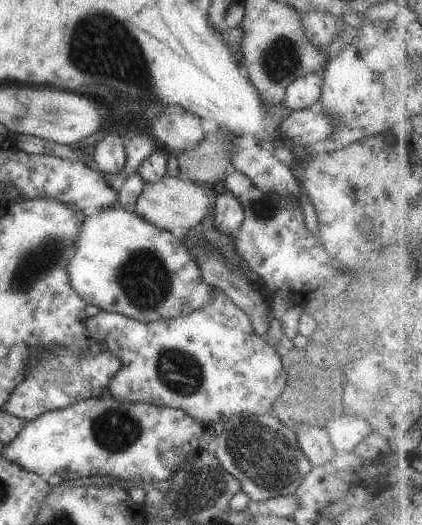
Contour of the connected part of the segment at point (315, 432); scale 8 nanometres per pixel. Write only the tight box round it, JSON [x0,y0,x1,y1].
[291,426,336,466]

